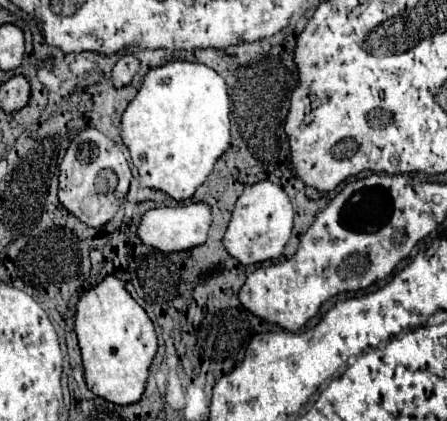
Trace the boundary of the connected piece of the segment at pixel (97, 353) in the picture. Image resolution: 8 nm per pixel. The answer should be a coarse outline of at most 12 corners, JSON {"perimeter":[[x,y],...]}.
{"perimeter":[[118,277],[80,297],[88,389],[138,403],[156,355],[150,317]]}

